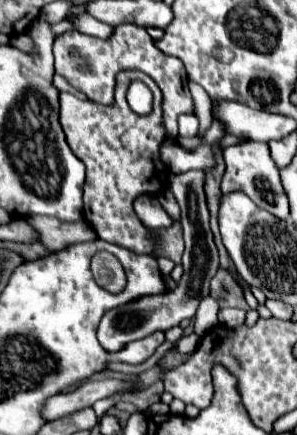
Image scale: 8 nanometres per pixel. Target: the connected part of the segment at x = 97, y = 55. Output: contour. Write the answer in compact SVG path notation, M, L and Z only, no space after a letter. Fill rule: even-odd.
M119 25L115 27L115 33L111 35L111 39L107 41L95 39L77 31L69 31L55 39L53 55L55 55L55 71L63 75L75 89L83 91L91 101L101 105L113 103L115 75L119 71L137 69L147 73L163 91L163 119L165 119L169 139L177 137L177 117L181 113L193 113L193 99L189 93L185 71L181 81L181 69L185 69L183 63L175 57L167 57L165 53L161 53L143 27Z

